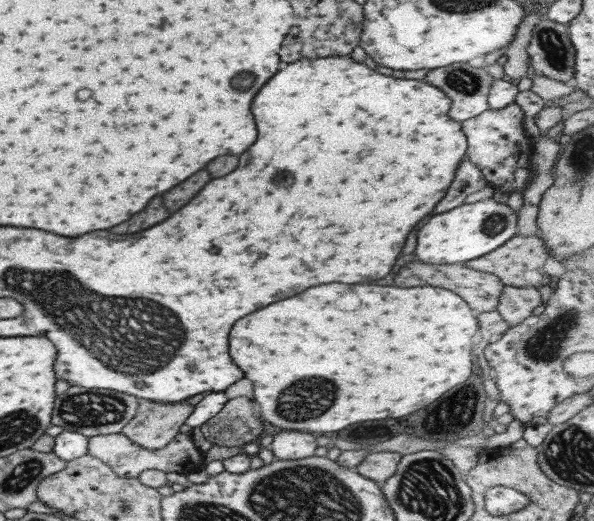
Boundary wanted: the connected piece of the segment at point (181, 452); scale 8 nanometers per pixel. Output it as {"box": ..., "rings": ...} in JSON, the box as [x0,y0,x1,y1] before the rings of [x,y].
{"box":[87,433,202,478],"rings":[[[121,433],[103,436],[91,436],[87,438],[87,453],[101,460],[111,468],[119,477],[134,478],[144,470],[161,470],[162,472],[178,472],[185,475],[202,467],[201,452],[192,442],[190,433],[177,433],[169,444],[162,448],[145,449],[132,444],[126,436]]]}

